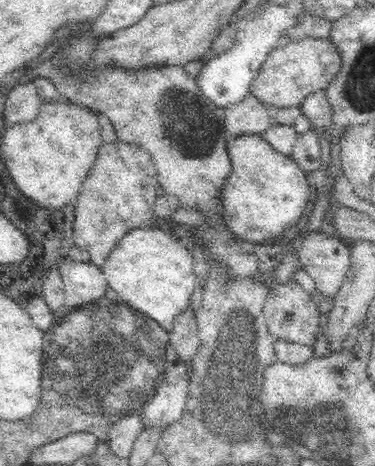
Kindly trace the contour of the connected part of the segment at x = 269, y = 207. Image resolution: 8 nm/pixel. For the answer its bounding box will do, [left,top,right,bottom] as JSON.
[213,132,309,242]

